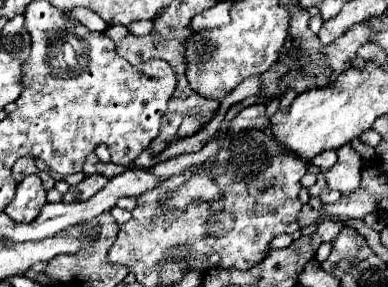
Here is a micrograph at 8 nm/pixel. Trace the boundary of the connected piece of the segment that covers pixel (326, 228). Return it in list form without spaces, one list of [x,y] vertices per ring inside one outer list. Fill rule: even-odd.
[[[324,221],[324,223],[318,223],[316,233],[322,237],[324,243],[330,243],[340,233],[340,229],[342,229],[340,223],[336,223],[336,221]]]

